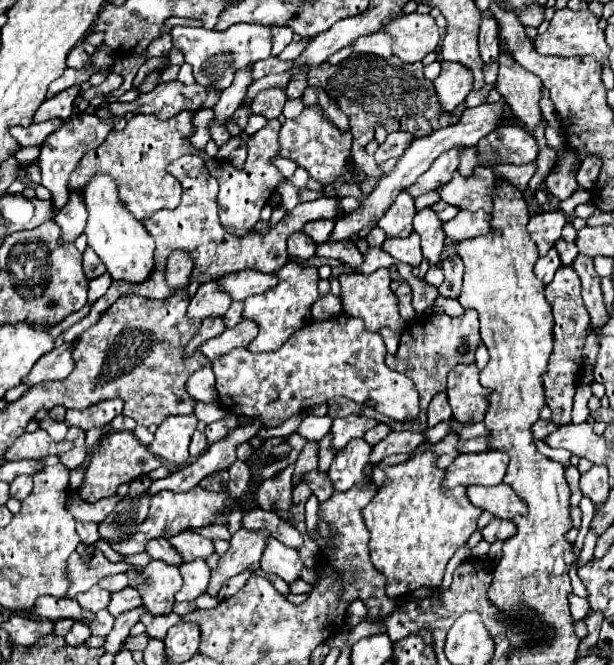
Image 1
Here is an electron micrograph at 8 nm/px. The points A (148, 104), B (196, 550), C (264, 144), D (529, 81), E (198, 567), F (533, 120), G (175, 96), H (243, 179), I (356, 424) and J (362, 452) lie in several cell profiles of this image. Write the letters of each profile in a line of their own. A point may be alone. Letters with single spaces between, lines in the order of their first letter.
A G
B
C H
D F
E
I
J

